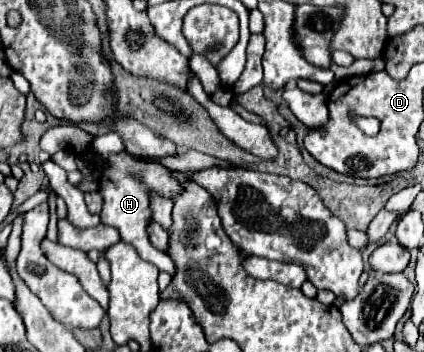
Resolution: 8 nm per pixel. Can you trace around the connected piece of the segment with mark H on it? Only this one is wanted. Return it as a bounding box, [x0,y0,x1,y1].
[99,152,183,274]

